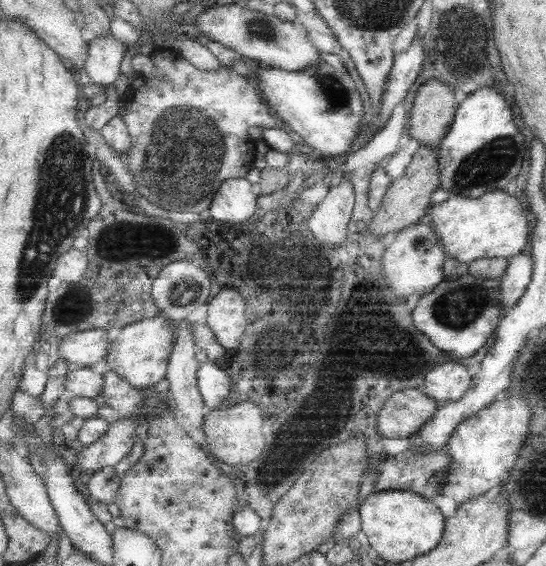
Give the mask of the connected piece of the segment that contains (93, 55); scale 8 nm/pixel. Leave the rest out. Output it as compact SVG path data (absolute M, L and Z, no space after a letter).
M113 34L96 36L89 44L85 70L94 84L109 88L122 74L122 62L126 60L129 46Z

